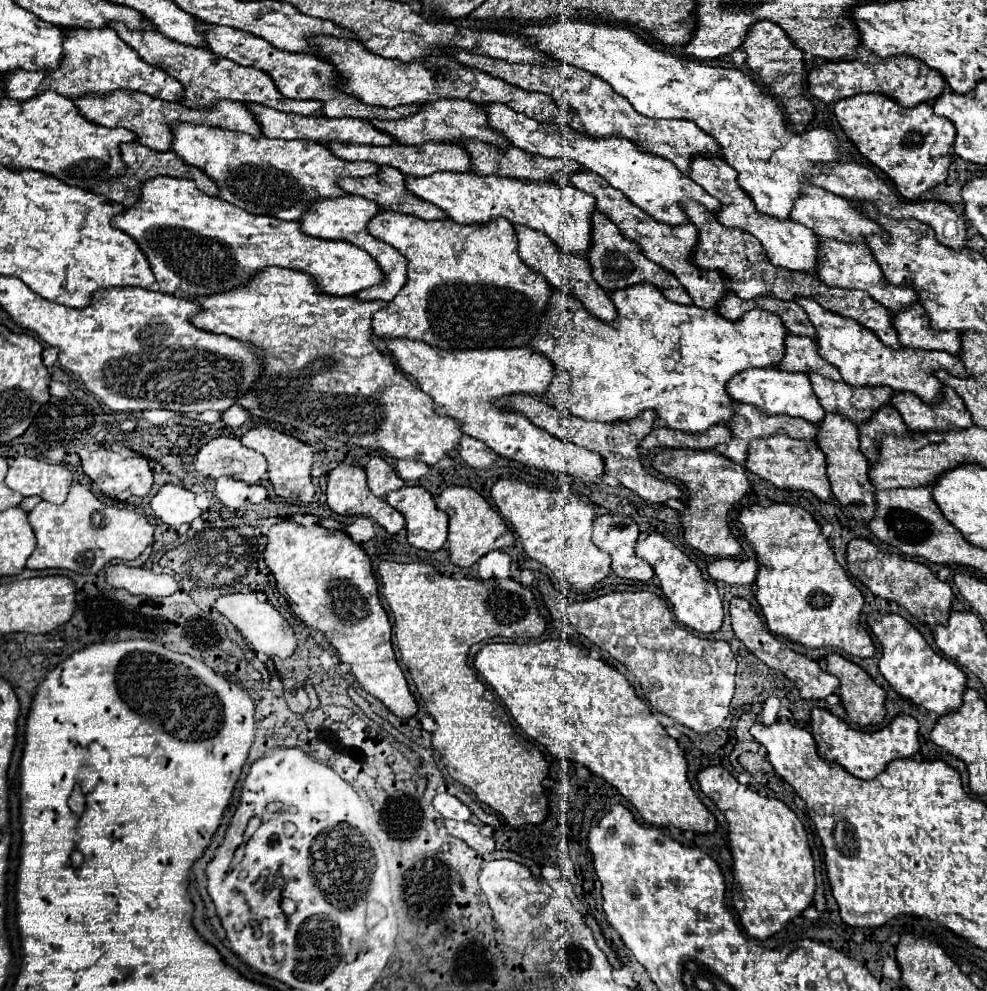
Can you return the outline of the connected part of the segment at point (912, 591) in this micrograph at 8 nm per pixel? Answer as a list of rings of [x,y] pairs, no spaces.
[[[855,538],[847,544],[847,568],[849,572],[861,580],[875,596],[893,600],[905,610],[909,610],[919,622],[927,626],[945,624],[951,614],[951,602],[953,602],[953,590],[947,582],[941,582],[929,566],[907,560],[895,552],[883,552],[873,542]]]

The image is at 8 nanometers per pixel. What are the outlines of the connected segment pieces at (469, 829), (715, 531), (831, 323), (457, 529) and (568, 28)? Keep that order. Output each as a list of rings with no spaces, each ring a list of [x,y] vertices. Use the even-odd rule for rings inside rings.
[[[445,820],[445,828],[451,836],[461,838],[467,846],[477,850],[479,854],[487,854],[495,850],[495,840],[481,836],[479,828],[471,822],[457,822],[457,820]]]
[[[661,450],[659,454],[653,456],[651,464],[663,476],[683,482],[689,490],[687,510],[681,518],[685,540],[707,556],[717,556],[717,558],[741,556],[743,548],[739,540],[731,534],[731,528],[727,524],[727,514],[729,508],[737,504],[743,496],[747,496],[753,488],[747,478],[745,466],[731,462],[717,450]]]
[[[809,298],[797,300],[801,304],[811,320],[811,324],[817,328],[817,344],[819,354],[839,368],[843,380],[849,386],[863,386],[863,388],[875,388],[875,386],[889,386],[895,392],[913,392],[927,404],[939,404],[941,402],[941,388],[945,388],[937,378],[935,370],[947,370],[953,376],[967,376],[967,370],[959,356],[949,356],[947,352],[927,352],[927,350],[913,350],[913,348],[899,348],[891,350],[873,336],[865,326],[857,324],[855,320],[849,320],[845,316],[837,316],[835,312],[829,312],[821,308],[817,302]]]
[[[467,486],[445,488],[437,498],[437,508],[447,512],[447,516],[449,516],[447,550],[449,550],[451,562],[457,566],[467,568],[467,566],[475,564],[487,552],[507,548],[515,542],[515,538],[513,538],[511,530],[507,528],[507,524],[503,522],[503,518],[473,488],[467,488]]]
[[[565,20],[549,26],[523,26],[511,30],[529,36],[537,48],[551,58],[607,80],[639,114],[653,120],[685,118],[695,122],[719,142],[721,156],[739,174],[739,186],[753,198],[757,210],[767,216],[789,220],[803,186],[813,184],[809,174],[811,168],[817,164],[833,168],[841,162],[841,142],[835,132],[823,126],[815,126],[801,134],[791,132],[785,126],[777,101],[741,70],[713,68],[697,60],[655,50],[627,28]]]

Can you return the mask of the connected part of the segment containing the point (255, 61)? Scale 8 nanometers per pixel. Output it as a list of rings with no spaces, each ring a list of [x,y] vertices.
[[[207,24],[205,28],[207,40],[209,40],[209,50],[221,58],[227,58],[231,62],[237,62],[241,66],[253,66],[263,72],[267,72],[273,82],[277,84],[279,92],[287,98],[299,98],[299,100],[321,100],[323,102],[323,114],[327,118],[361,118],[361,120],[399,120],[413,116],[421,110],[419,104],[409,104],[409,106],[397,106],[397,108],[377,108],[363,104],[357,100],[353,94],[345,94],[339,88],[339,74],[335,68],[321,60],[319,56],[311,54],[293,54],[293,52],[283,52],[273,48],[267,40],[261,40],[257,36],[249,36],[247,32],[237,32],[233,28],[225,26],[211,26]]]

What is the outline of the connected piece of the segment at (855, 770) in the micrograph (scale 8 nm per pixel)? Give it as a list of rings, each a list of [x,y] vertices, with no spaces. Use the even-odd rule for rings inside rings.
[[[813,708],[811,726],[813,726],[813,738],[819,746],[821,756],[841,764],[849,774],[863,780],[875,778],[889,762],[907,760],[919,752],[919,738],[917,738],[919,724],[909,714],[897,714],[891,720],[891,724],[887,724],[885,728],[879,728],[875,732],[863,732],[863,730],[851,728],[845,720],[837,718],[825,708]]]

